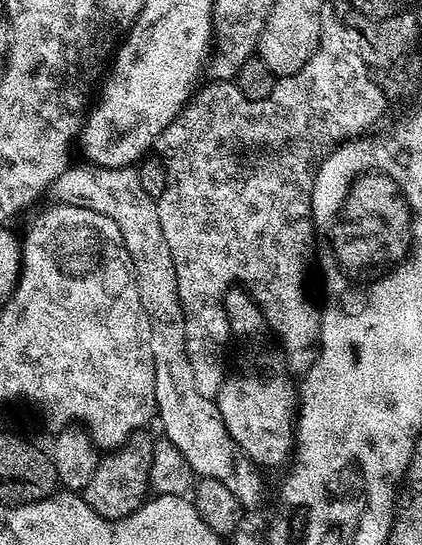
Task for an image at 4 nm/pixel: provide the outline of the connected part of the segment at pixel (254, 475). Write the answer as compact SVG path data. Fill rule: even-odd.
M71 164L67 166L66 171L60 176L56 176L56 180L49 186L48 194L55 203L63 206L83 206L88 208L92 212L100 212L100 216L108 216L112 220L112 224L116 224L116 228L120 228L120 236L124 236L124 244L128 248L128 252L132 256L132 264L134 265L134 271L136 272L136 278L138 280L138 287L140 288L140 302L144 304L144 312L148 312L150 317L150 323L152 324L152 352L154 356L154 363L156 364L156 392L154 393L154 399L158 405L156 411L157 421L162 421L162 430L164 433L165 441L172 443L176 448L180 448L180 454L188 460L188 464L193 468L195 475L198 478L211 478L212 480L220 480L220 484L224 484L229 490L232 491L232 496L236 496L236 500L240 500L243 511L257 511L262 502L262 493L265 492L266 486L262 483L263 471L260 469L258 463L251 460L243 450L236 444L236 440L228 432L228 428L224 424L224 420L220 416L218 411L217 401L208 396L204 396L204 392L200 392L200 388L196 388L196 377L191 377L190 366L186 363L186 353L184 353L186 344L183 341L183 327L182 327L182 315L179 314L178 305L180 304L180 292L178 291L178 285L176 284L176 264L172 264L172 252L168 252L168 240L164 240L164 228L160 228L160 216L158 215L158 203L155 199L150 198L147 192L141 188L140 176L137 169L134 166L117 166L116 168L108 168L107 166L96 166L93 164Z

